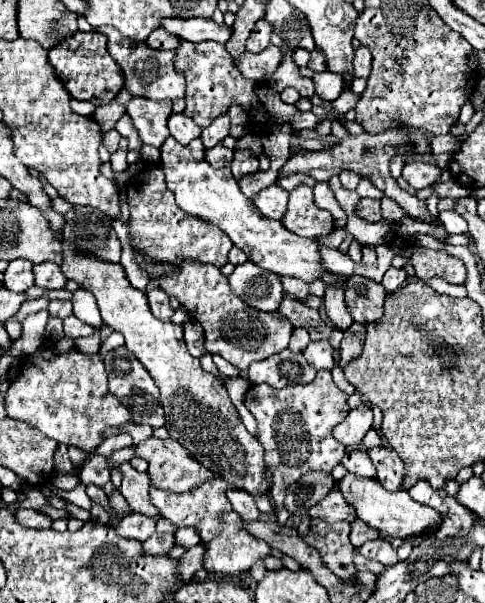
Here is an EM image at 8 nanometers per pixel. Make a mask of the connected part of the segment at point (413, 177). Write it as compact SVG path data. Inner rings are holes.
M412 161L412 163L406 163L404 169L402 169L402 177L414 187L414 189L424 189L428 185L432 185L434 181L440 179L440 169L436 165L430 165L430 163L424 163L424 161Z

